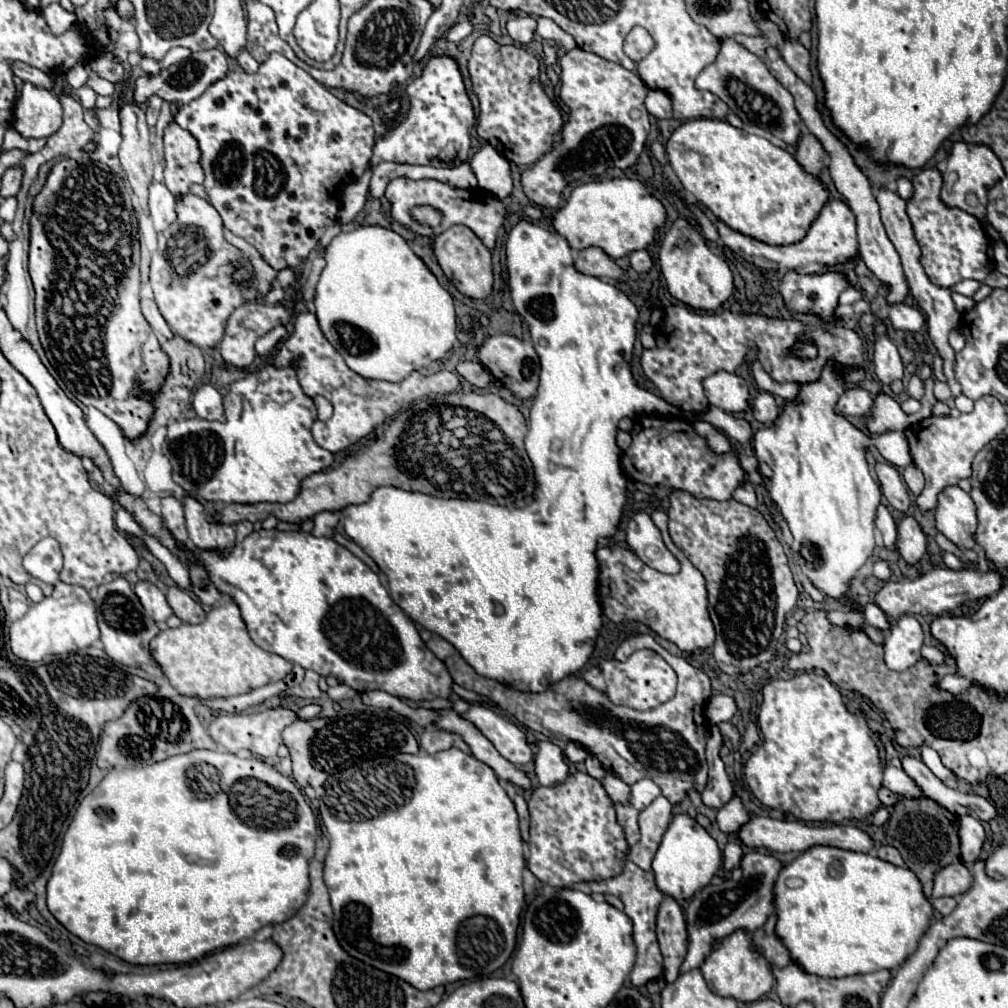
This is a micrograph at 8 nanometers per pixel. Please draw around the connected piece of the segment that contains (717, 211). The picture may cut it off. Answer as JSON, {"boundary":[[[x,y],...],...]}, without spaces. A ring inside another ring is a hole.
{"boundary":[[[687,120],[671,134],[667,142],[667,158],[685,192],[691,192],[731,230],[765,244],[795,244],[797,240],[803,240],[829,200],[829,188],[817,176],[805,172],[787,150],[773,146],[765,138],[747,134],[731,126],[727,120]]]}

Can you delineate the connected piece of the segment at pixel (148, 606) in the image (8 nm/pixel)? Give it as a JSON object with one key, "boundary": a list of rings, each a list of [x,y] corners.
{"boundary":[[[139,580],[135,584],[135,594],[137,598],[141,600],[145,612],[155,620],[155,622],[161,622],[161,620],[167,620],[173,610],[169,608],[167,600],[165,600],[165,594],[155,586],[155,584],[149,584],[145,580]]]}

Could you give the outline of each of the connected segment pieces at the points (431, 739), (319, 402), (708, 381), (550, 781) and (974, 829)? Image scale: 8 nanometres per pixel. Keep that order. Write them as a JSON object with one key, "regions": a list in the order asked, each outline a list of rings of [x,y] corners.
{"regions":[[[[425,728],[425,732],[421,734],[421,740],[419,740],[419,746],[429,754],[435,754],[435,752],[441,752],[441,750],[453,748],[453,746],[463,752],[469,752],[469,746],[463,742],[461,736],[457,736],[453,732],[437,730],[437,728]]],[[[313,396],[313,402],[317,406],[317,416],[319,420],[329,420],[331,414],[333,414],[333,406],[329,400],[325,400],[323,396]]],[[[715,372],[703,380],[703,388],[705,388],[705,396],[707,396],[709,404],[713,404],[725,412],[739,414],[739,412],[747,410],[747,406],[749,406],[747,384],[737,374]]],[[[537,742],[535,752],[535,772],[539,784],[545,788],[563,784],[567,780],[569,764],[563,758],[563,750],[551,742]]],[[[963,816],[959,824],[959,838],[961,838],[961,858],[965,864],[973,864],[979,860],[983,842],[985,842],[985,830],[981,826],[981,820],[975,816]]]]}

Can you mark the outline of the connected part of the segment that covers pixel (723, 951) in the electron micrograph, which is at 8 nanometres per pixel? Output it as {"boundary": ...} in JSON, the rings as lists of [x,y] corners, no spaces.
{"boundary":[[[733,932],[733,936],[727,936],[725,940],[721,940],[721,944],[715,946],[715,950],[707,956],[705,964],[701,966],[701,974],[707,982],[707,986],[717,996],[733,998],[743,1004],[757,1002],[759,998],[769,994],[769,990],[775,984],[775,978],[771,974],[771,966],[765,964],[765,958],[761,954],[751,950],[747,932]]]}

